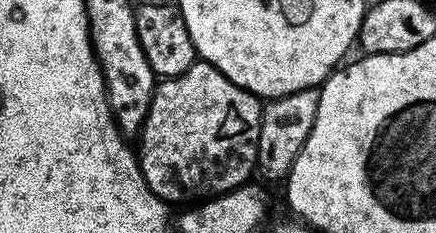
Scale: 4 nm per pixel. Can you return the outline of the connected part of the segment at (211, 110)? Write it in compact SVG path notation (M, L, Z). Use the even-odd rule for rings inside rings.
M201 59L195 60L188 71L175 77L159 80L154 87L152 103L142 124L140 140L136 145L138 165L148 187L167 203L197 203L219 197L233 189L241 189L256 173L260 123L263 102L255 93L232 83L216 67Z

